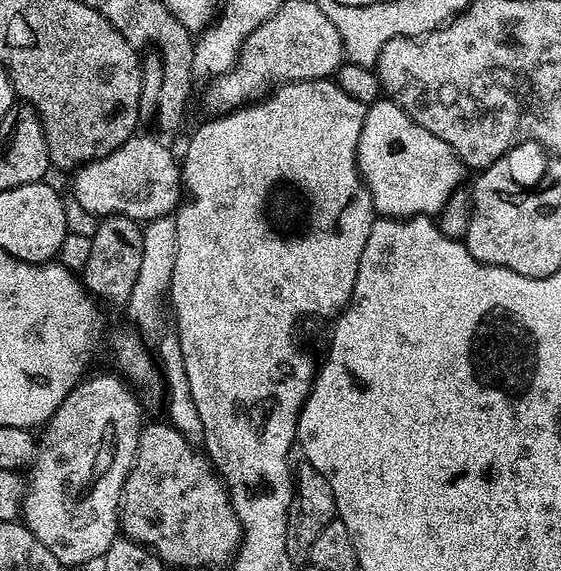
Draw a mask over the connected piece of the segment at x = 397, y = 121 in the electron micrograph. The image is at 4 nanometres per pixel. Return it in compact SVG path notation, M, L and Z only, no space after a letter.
M381 97L365 109L362 132L358 136L356 166L370 192L377 215L385 218L436 216L456 190L461 189L466 167L460 157L438 140L434 132L426 132L391 98Z

